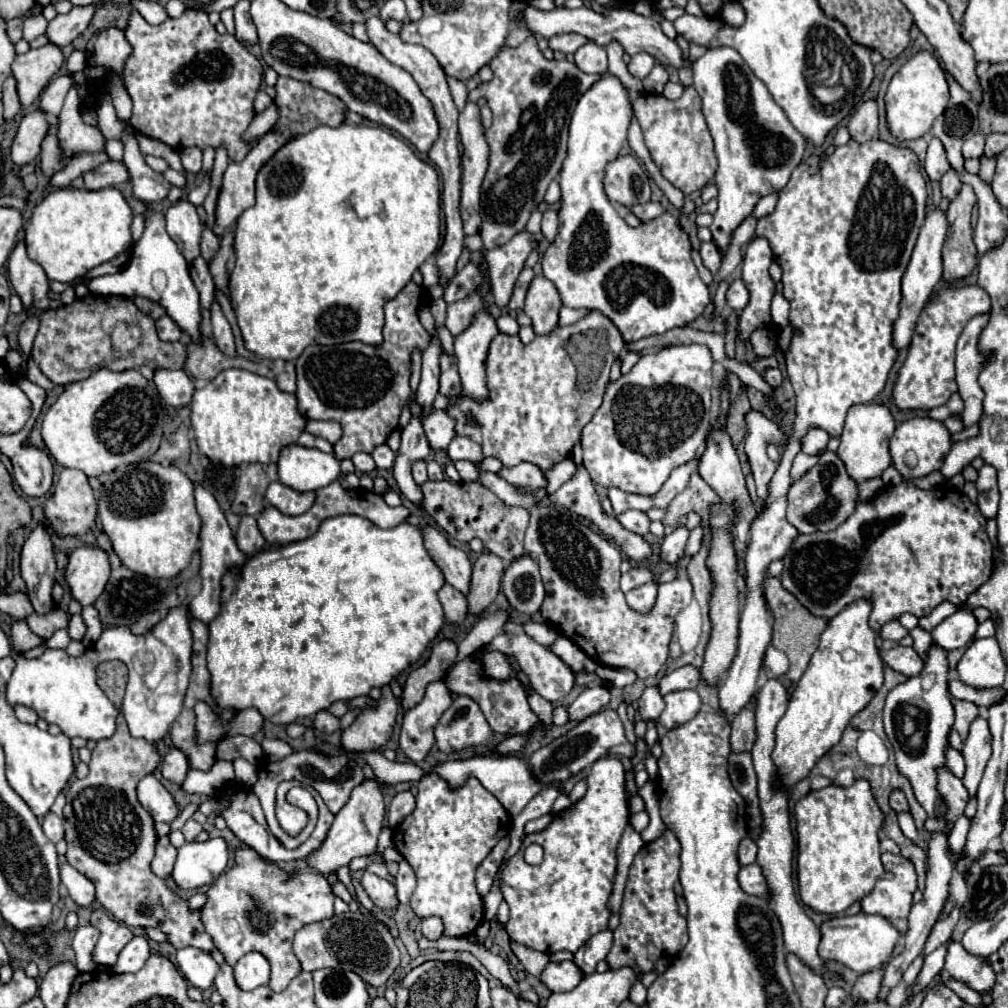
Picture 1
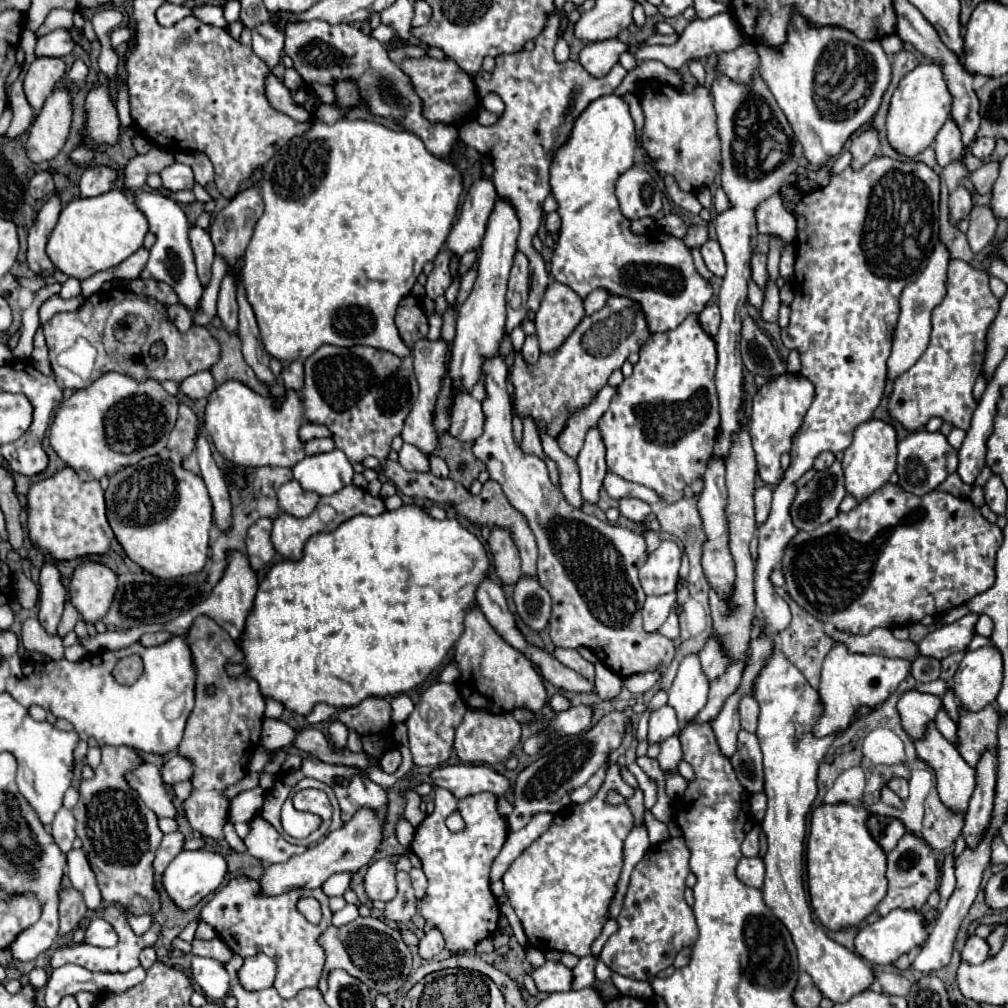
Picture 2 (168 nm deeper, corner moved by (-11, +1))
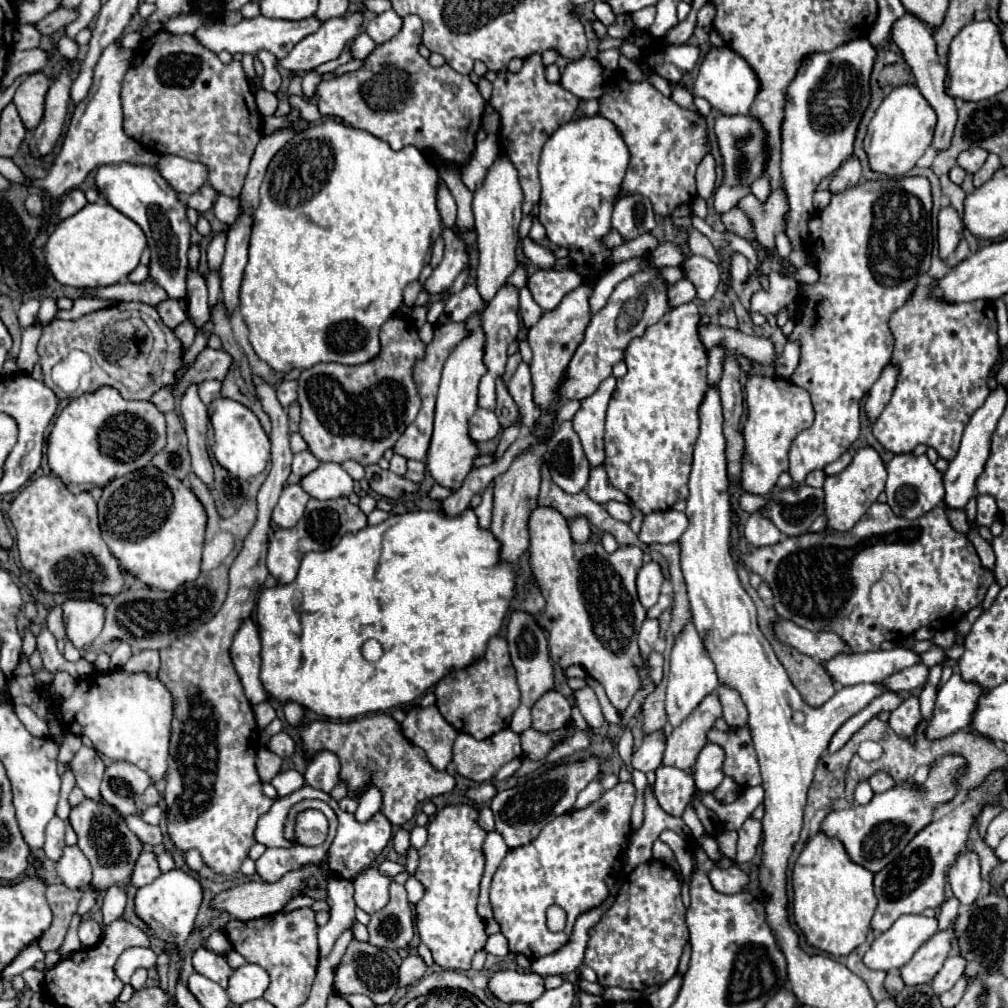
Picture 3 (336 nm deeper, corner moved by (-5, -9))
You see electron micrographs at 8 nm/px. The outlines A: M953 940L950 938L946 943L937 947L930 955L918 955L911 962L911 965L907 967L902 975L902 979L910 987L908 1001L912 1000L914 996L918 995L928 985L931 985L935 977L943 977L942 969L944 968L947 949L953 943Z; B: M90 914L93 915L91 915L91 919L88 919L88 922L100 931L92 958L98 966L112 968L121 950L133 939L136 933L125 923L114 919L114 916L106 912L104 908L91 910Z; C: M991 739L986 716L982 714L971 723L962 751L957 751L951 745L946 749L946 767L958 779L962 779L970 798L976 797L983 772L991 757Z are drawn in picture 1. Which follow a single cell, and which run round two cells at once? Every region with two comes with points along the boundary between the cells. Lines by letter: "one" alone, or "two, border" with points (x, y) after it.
A: two, border (924, 956), (920, 971), (909, 986)
B: one
C: two, border (960, 751), (964, 761), (964, 774), (962, 778)

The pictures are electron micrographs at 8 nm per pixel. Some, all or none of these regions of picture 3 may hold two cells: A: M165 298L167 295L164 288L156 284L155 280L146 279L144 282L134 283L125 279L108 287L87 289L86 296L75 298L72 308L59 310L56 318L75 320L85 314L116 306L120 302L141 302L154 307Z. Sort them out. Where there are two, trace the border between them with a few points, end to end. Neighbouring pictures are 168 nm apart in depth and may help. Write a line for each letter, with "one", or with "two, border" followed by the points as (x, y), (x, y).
A: two, border (86, 296), (112, 298), (120, 301)

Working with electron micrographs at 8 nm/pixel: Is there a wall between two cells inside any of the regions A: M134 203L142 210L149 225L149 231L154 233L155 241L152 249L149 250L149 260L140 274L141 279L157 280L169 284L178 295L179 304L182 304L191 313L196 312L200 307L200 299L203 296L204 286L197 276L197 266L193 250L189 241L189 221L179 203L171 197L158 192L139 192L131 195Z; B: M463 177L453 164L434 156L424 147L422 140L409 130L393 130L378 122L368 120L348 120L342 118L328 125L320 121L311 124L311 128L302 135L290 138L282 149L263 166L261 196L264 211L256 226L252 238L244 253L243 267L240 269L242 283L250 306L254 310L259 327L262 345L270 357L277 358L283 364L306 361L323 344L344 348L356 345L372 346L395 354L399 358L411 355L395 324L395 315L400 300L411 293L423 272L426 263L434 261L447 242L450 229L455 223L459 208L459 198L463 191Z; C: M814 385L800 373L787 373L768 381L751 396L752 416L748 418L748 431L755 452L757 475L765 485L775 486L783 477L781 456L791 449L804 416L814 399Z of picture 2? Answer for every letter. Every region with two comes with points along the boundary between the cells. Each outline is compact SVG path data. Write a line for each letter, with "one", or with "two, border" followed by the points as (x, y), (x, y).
A: one
B: one
C: one

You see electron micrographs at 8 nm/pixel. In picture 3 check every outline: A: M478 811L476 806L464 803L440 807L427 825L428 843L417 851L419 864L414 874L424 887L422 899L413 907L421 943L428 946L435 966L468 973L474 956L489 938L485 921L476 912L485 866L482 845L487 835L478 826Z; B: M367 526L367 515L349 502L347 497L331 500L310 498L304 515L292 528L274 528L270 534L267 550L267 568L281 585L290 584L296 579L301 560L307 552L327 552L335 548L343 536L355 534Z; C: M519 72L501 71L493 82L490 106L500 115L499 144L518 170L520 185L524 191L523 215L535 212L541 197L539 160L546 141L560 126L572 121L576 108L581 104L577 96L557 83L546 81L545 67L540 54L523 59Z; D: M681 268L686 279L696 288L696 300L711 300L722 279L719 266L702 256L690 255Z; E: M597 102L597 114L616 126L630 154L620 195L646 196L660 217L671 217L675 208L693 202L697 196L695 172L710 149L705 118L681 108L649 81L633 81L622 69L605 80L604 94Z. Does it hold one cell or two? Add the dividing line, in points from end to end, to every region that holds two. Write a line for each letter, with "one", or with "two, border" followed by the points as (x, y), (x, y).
A: one
B: one
C: one
D: one
E: one

